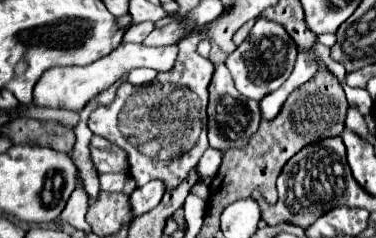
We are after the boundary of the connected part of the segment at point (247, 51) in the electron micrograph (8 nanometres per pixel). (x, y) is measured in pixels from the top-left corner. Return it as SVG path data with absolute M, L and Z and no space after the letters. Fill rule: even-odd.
M259 16L255 20L247 40L241 46L237 46L237 50L233 54L229 54L225 66L233 74L235 86L241 94L245 94L253 100L261 100L263 96L277 90L287 80L287 76L293 72L295 58L297 58L297 44L285 32L285 28L281 24L275 24L275 22Z

